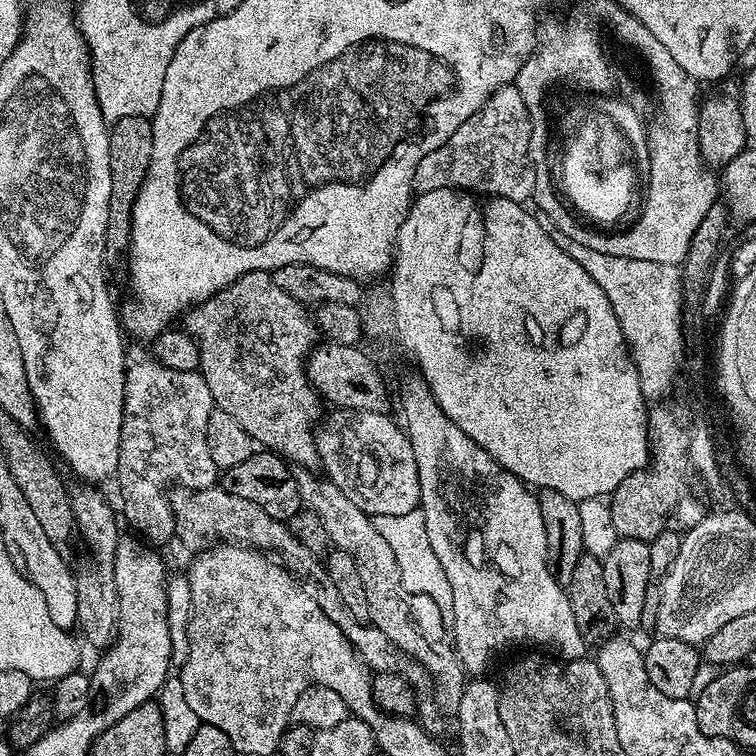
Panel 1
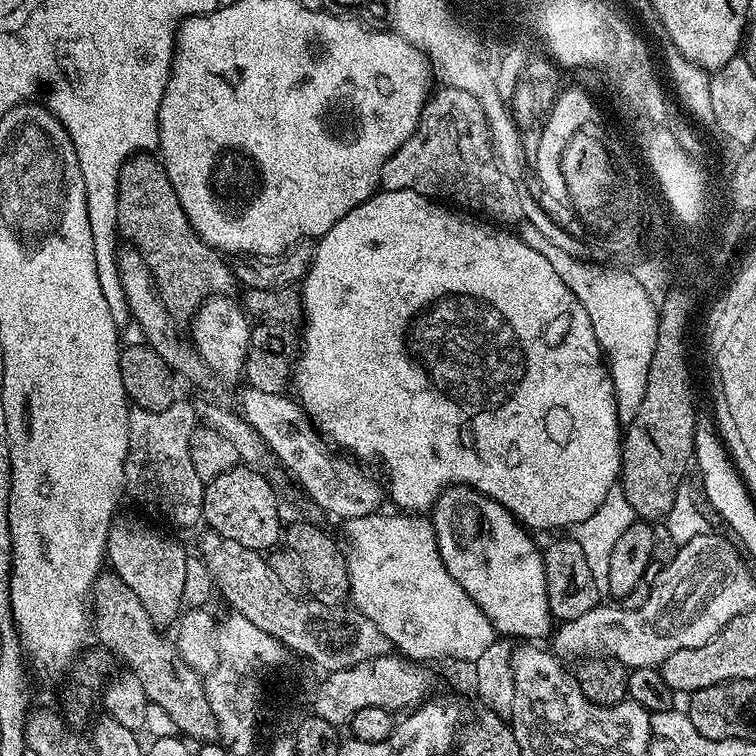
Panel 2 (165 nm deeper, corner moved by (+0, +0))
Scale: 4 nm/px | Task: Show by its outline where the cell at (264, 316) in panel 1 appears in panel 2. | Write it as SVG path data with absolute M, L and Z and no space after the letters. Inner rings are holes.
M137 154L129 158L128 161L124 163L122 166L122 170L120 171L120 177L118 178L118 182L116 183L118 186L118 218L116 219L116 227L118 229L119 235L121 237L124 236L129 245L138 250L138 254L142 256L146 266L150 268L150 274L154 278L154 282L158 286L158 290L160 291L160 297L162 298L162 302L166 306L166 310L170 312L170 314L175 318L178 322L188 322L191 321L192 317L196 315L196 311L200 309L201 304L204 303L205 300L210 296L225 296L227 297L229 293L232 291L232 287L237 287L238 281L235 276L232 274L232 266L231 263L217 249L212 248L205 242L201 236L192 229L190 226L190 222L186 218L186 210L182 210L182 202L178 202L178 194L174 190L174 186L170 182L170 178L166 174L166 170L164 169L163 163L155 155L152 154Z

